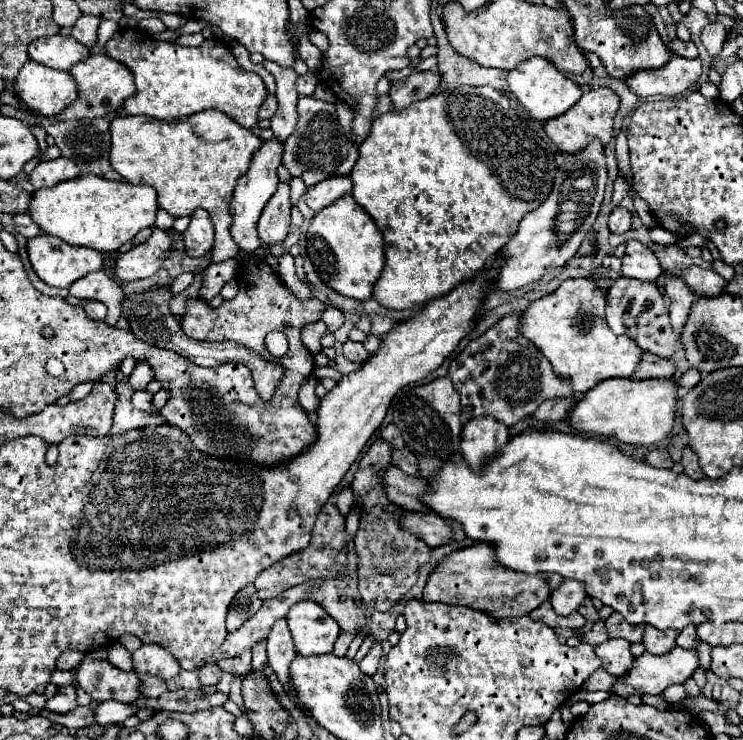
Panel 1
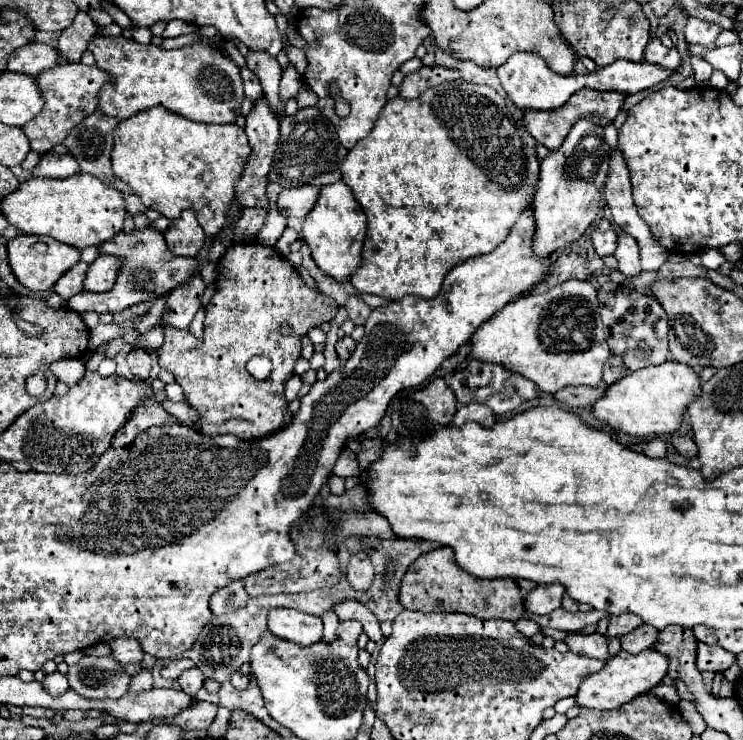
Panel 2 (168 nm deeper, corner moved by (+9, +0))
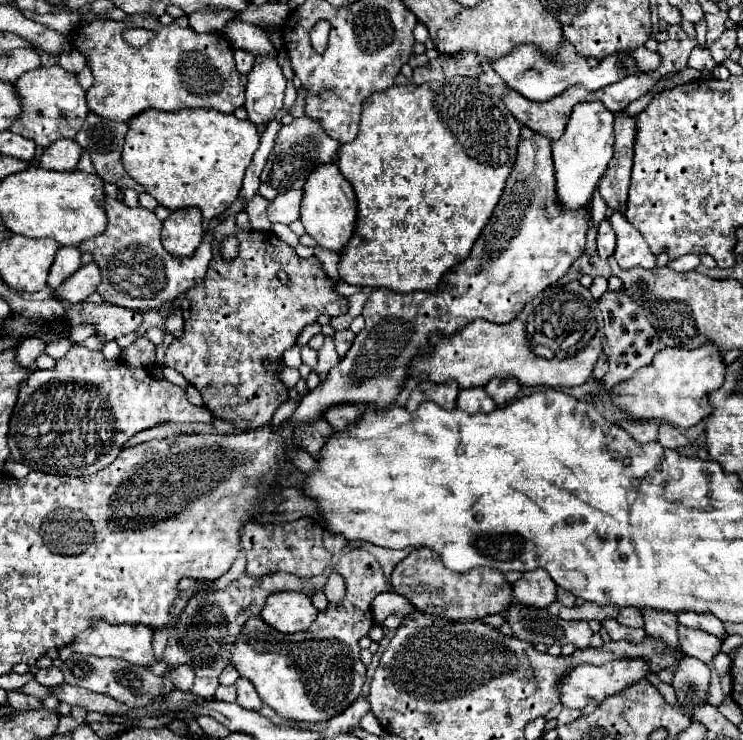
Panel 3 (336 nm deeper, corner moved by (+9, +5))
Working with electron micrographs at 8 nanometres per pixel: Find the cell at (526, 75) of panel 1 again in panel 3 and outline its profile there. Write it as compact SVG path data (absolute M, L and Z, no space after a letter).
M562 40L562 44L560 44L554 58L544 56L542 50L538 46L534 46L534 44L520 44L516 48L512 48L500 60L494 60L490 64L502 76L502 80L506 82L508 88L512 88L512 90L520 92L524 98L536 100L536 102L550 100L550 98L562 94L566 88L570 88L574 84L582 84L588 92L594 92L594 90L600 90L600 88L604 88L608 84L614 84L614 82L626 78L628 74L640 74L636 70L636 64L634 64L632 58L626 58L624 68L620 68L616 54L606 56L596 68L590 68L586 58L576 54L576 48L572 44L568 44L568 40Z

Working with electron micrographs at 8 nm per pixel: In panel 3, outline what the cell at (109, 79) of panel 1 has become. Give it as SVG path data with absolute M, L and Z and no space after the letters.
M58 64L50 68L36 68L32 72L22 74L14 82L14 90L20 96L22 112L12 122L12 126L8 126L8 130L34 140L36 146L48 148L58 138L74 138L88 116L86 94L78 84L76 74L68 74Z

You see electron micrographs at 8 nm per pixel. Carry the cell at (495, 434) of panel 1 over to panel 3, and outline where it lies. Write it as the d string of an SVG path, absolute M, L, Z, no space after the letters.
M466 388L466 390L460 390L456 406L460 410L468 412L468 414L492 412L496 408L494 400L488 396L488 392L484 388Z

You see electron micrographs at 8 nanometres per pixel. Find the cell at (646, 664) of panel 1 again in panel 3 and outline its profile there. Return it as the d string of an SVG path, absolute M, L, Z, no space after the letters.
M616 660L608 664L580 664L574 666L560 682L560 704L564 708L584 708L588 704L600 704L604 698L622 692L630 684L642 680L648 672L648 664L644 660Z

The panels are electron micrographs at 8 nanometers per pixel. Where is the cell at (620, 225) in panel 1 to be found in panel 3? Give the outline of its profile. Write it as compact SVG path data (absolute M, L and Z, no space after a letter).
M604 220L598 228L598 256L602 260L606 260L608 256L614 254L614 248L616 248L616 234L614 234L610 222Z

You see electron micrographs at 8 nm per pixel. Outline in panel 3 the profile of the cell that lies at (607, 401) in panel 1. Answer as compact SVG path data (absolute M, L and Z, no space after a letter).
M706 342L706 346L694 350L664 348L654 356L650 366L640 368L632 378L616 384L616 390L612 392L612 404L638 420L668 422L678 428L692 428L712 414L708 394L722 386L724 376L726 364L722 350L712 342Z

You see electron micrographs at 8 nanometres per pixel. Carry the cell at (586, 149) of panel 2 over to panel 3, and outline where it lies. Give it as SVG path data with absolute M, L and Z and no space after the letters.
M602 102L576 104L568 120L566 132L560 140L552 142L556 188L562 208L578 210L590 204L592 192L604 174L614 150L614 112L608 112Z

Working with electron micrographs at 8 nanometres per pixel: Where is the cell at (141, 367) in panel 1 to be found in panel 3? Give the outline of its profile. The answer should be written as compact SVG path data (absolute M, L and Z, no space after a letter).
M146 336L136 338L122 352L122 362L130 368L152 368L154 360L156 360L156 346Z

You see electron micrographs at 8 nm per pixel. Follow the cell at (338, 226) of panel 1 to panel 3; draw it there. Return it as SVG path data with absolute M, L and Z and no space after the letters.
M320 164L320 168L314 168L312 174L308 174L300 210L300 222L320 246L336 252L346 246L344 242L350 240L356 226L356 198L350 182L340 174L336 164Z

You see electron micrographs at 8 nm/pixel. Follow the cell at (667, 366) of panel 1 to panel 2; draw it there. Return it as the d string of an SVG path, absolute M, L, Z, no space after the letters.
M616 355L610 357L610 359L604 363L604 381L606 381L608 385L612 385L614 381L620 381L626 373L628 373L628 369L624 367L622 359L618 359Z

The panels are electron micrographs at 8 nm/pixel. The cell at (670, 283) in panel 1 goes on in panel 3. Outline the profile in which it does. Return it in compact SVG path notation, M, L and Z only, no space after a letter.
M626 112L616 114L616 146L614 158L610 160L602 180L600 192L606 200L608 208L624 212L630 188L630 172L632 172L632 158L634 158L634 138L636 138L636 118L628 116Z

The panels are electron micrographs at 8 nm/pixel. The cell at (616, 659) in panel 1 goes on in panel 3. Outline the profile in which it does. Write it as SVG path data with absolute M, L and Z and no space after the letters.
M516 600L502 612L506 624L512 628L512 636L530 644L574 644L576 648L588 648L592 630L588 622L566 622L556 616L548 616L546 608L524 606Z

